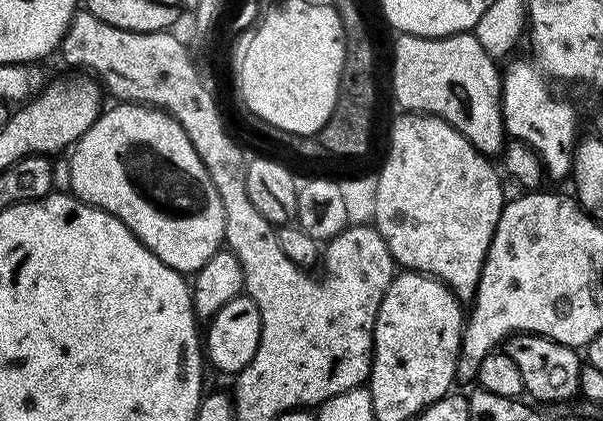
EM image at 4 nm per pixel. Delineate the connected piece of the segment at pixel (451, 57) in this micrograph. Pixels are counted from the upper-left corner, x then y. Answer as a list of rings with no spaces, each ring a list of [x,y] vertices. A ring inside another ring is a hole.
[[[466,32],[464,34],[449,34],[445,38],[421,38],[417,34],[396,35],[397,43],[393,46],[393,94],[397,97],[397,102],[401,105],[400,109],[405,112],[420,112],[423,114],[433,114],[436,118],[443,119],[447,124],[451,124],[462,136],[471,143],[478,152],[486,156],[500,155],[507,145],[507,135],[505,132],[505,121],[503,120],[503,112],[501,111],[501,75],[498,63],[487,52],[483,52],[483,44],[479,44],[479,40],[473,33]]]

